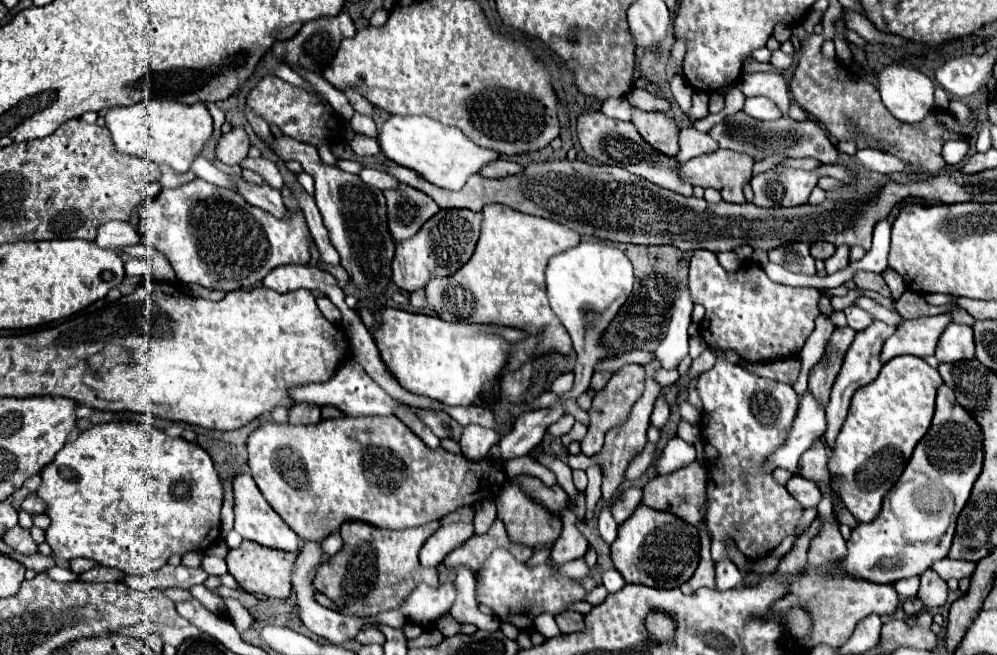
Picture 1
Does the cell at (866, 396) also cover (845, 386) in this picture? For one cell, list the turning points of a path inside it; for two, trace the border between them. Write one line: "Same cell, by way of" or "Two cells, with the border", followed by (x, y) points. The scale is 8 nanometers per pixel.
Two cells, with the border (830, 448), (834, 447), (837, 435), (847, 418), (853, 395), (857, 392), (857, 389), (865, 387), (865, 385), (868, 385), (879, 376), (882, 364)

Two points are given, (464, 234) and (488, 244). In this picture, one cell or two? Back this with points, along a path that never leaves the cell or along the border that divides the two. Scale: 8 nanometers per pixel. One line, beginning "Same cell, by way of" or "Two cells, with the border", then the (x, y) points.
Two cells, with the border (424, 288), (431, 279), (435, 277), (448, 277), (470, 261), (479, 240), (480, 226), (483, 220), (482, 212)

